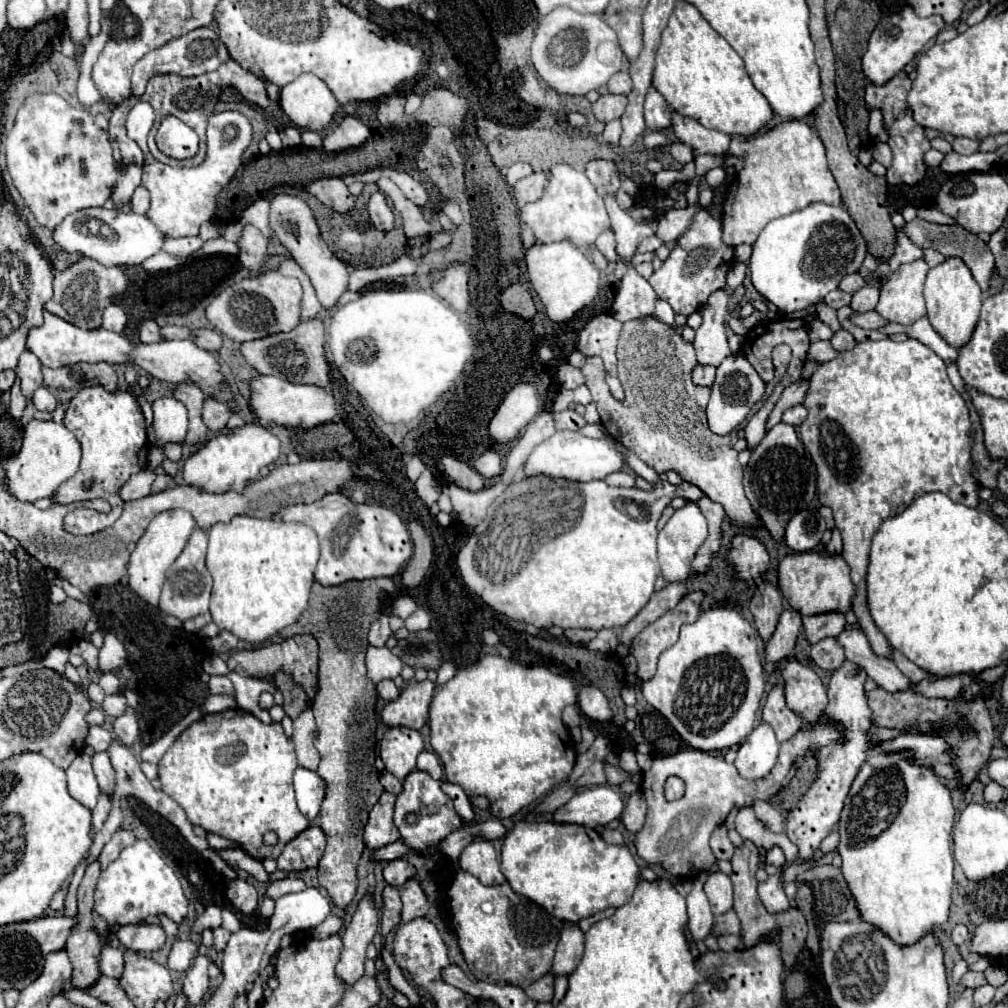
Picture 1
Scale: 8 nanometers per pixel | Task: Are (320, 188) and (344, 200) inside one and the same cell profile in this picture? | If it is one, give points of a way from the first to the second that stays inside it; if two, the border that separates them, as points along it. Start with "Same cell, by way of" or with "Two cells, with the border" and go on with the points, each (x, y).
Same cell, by way of (331, 192)

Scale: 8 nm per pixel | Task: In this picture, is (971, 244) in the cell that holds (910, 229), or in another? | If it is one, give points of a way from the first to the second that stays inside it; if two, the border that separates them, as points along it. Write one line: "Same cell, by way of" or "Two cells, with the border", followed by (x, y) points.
Same cell, by way of (941, 236)

